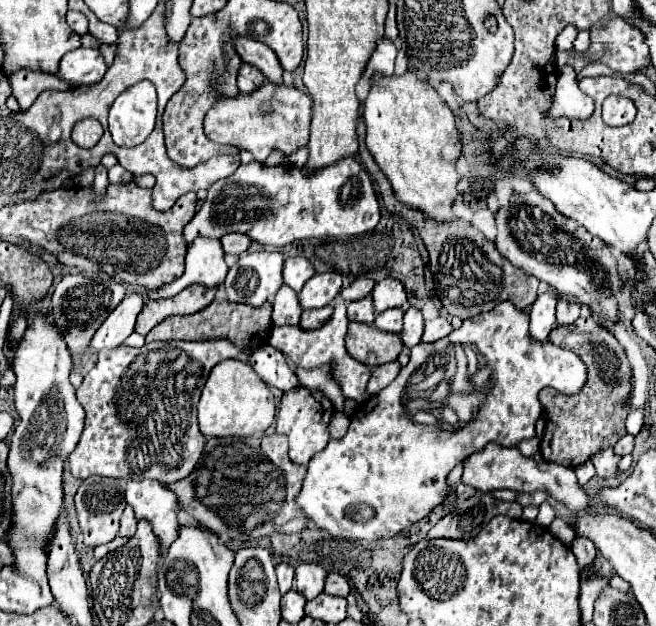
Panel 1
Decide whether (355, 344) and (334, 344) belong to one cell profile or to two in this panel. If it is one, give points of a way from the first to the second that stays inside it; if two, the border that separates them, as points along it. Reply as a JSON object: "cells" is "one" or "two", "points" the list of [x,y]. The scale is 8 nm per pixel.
{"cells":"two","points":[[349,321],[348,334],[345,337],[346,350],[358,362],[363,362],[373,367]]}

